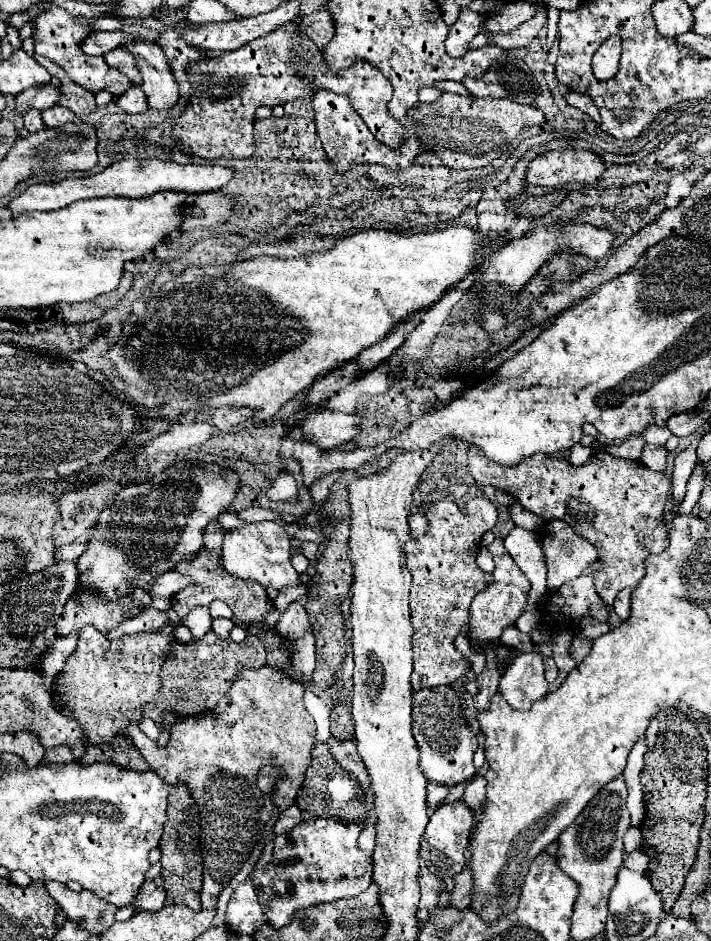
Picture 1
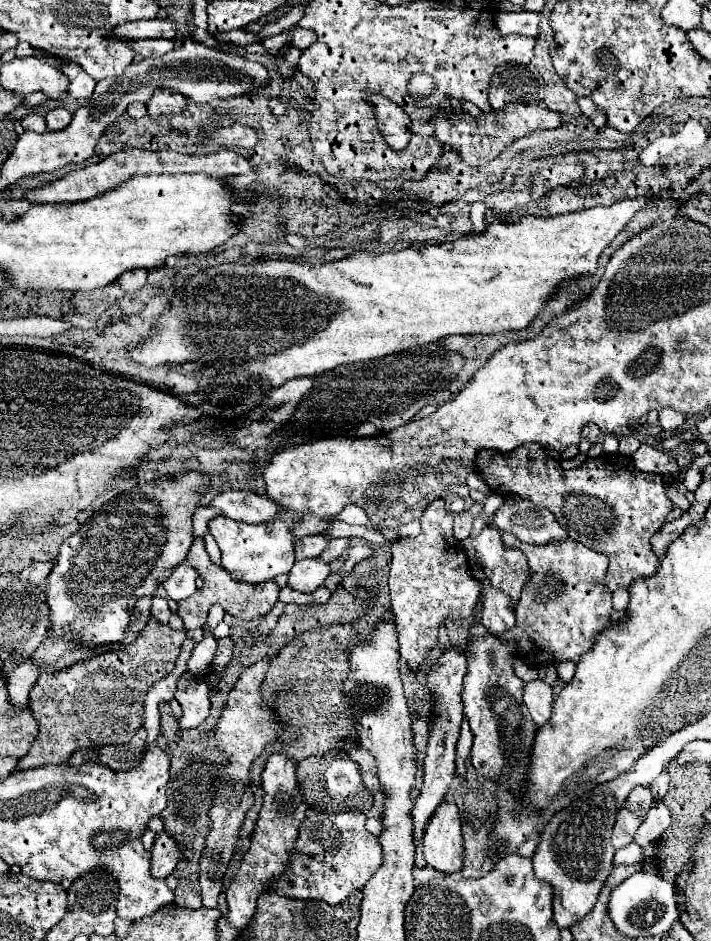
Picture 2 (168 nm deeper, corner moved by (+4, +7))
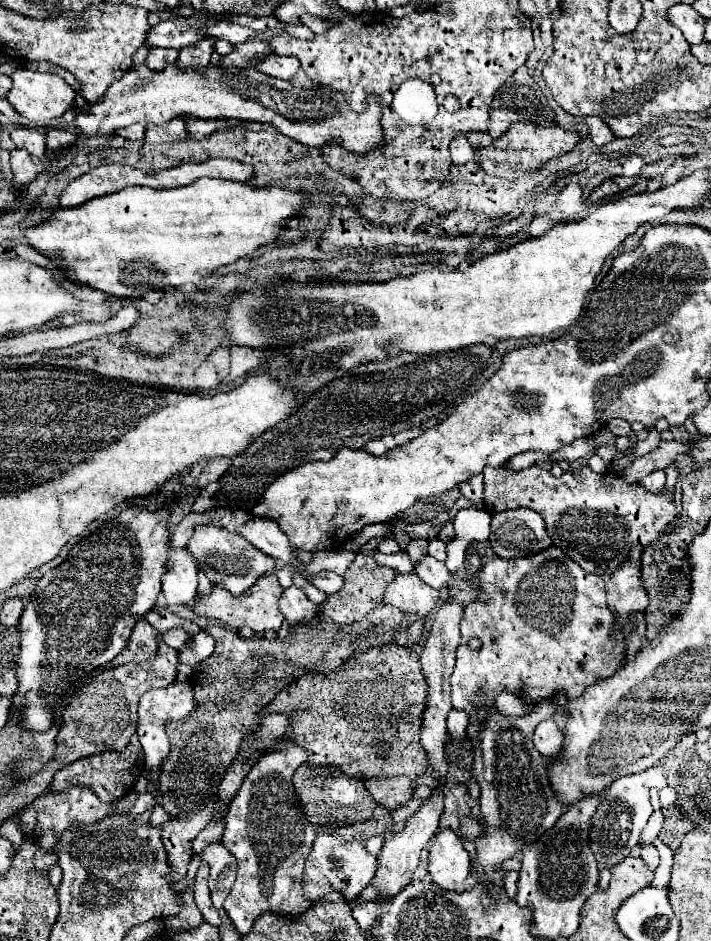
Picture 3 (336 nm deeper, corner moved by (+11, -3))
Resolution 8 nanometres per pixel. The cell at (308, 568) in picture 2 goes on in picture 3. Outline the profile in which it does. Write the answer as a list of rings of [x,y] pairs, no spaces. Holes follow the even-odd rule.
[[[323,570],[319,572],[317,576],[313,576],[311,584],[319,590],[323,590],[325,594],[335,594],[343,588],[343,576],[335,574],[335,572],[329,572],[329,570]]]

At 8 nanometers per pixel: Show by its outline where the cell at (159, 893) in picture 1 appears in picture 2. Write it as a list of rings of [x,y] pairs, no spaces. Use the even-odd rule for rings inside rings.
[[[162,832],[152,848],[152,878],[156,880],[164,880],[166,876],[172,874],[174,866],[178,862],[178,846],[176,842],[172,842],[172,838],[168,838],[166,832]]]

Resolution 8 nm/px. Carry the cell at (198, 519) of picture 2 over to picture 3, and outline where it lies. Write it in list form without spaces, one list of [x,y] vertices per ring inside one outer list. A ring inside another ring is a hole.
[[[187,548],[181,550],[169,550],[169,558],[165,562],[167,572],[163,576],[163,596],[167,598],[167,604],[191,604],[197,594],[197,568],[193,564],[193,556],[189,556]]]

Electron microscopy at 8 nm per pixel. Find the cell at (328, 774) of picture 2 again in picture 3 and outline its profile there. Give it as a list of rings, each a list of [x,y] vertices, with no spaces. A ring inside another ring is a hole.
[[[303,764],[293,778],[299,802],[305,810],[307,820],[315,826],[347,826],[361,820],[369,820],[373,810],[377,808],[373,796],[365,788],[365,780],[357,780],[355,776],[345,774],[339,766],[311,766]]]

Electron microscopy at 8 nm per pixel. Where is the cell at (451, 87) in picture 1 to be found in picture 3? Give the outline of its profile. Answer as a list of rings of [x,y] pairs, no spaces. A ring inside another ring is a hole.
[[[469,132],[466,136],[473,148],[487,147],[493,144],[493,139],[486,132]]]

